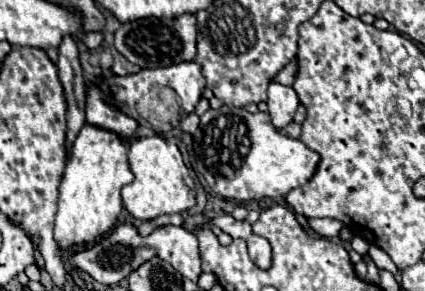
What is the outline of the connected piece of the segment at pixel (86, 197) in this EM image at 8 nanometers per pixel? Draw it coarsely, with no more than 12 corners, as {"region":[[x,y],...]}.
{"region":[[84,124],[60,186],[60,250],[94,242],[134,174],[126,140]]}

